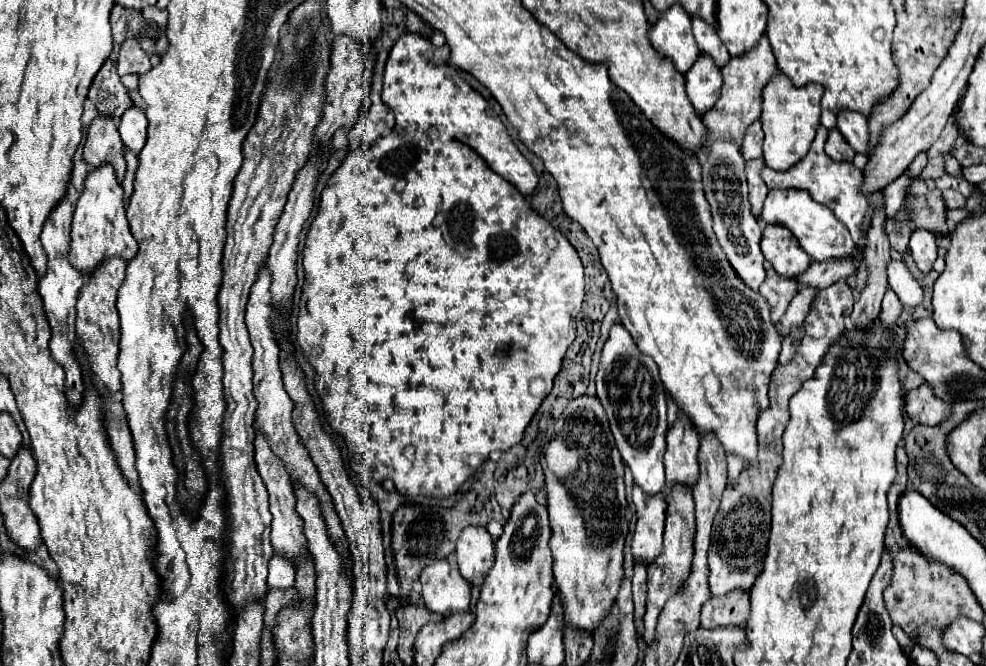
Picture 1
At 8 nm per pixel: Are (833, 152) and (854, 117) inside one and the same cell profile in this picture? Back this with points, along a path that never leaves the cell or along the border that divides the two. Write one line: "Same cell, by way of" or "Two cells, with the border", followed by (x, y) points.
Two cells, with the border (837, 128), (842, 132), (844, 139), (846, 139), (846, 141), (854, 148), (854, 151), (857, 151), (858, 156)

